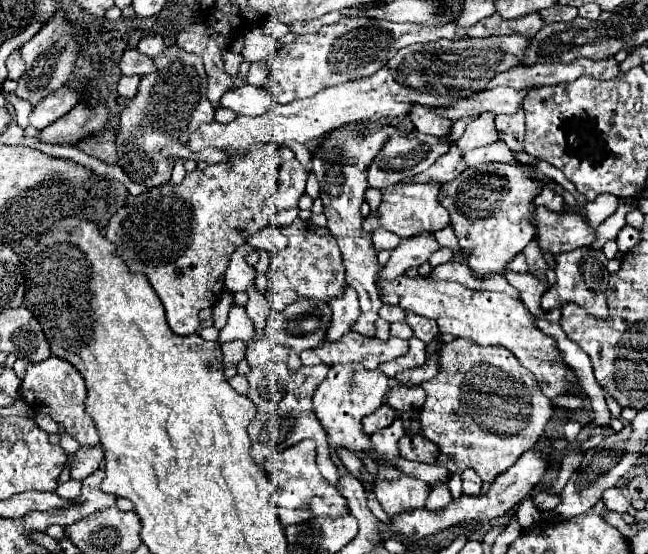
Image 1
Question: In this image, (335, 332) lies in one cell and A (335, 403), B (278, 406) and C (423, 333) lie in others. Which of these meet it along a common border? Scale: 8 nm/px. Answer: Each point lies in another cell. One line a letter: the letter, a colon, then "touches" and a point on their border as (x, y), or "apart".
A: apart
B: apart
C: apart

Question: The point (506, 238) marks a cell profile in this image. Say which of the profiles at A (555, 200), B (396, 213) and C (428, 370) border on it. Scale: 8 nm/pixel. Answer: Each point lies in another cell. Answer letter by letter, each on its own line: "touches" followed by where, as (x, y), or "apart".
A: touches (536, 196)
B: touches (442, 205)
C: apart

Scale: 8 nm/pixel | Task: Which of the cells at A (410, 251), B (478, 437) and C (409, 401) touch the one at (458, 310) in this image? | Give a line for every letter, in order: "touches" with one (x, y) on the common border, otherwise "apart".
A: touches (390, 279)
B: touches (529, 370)
C: apart

